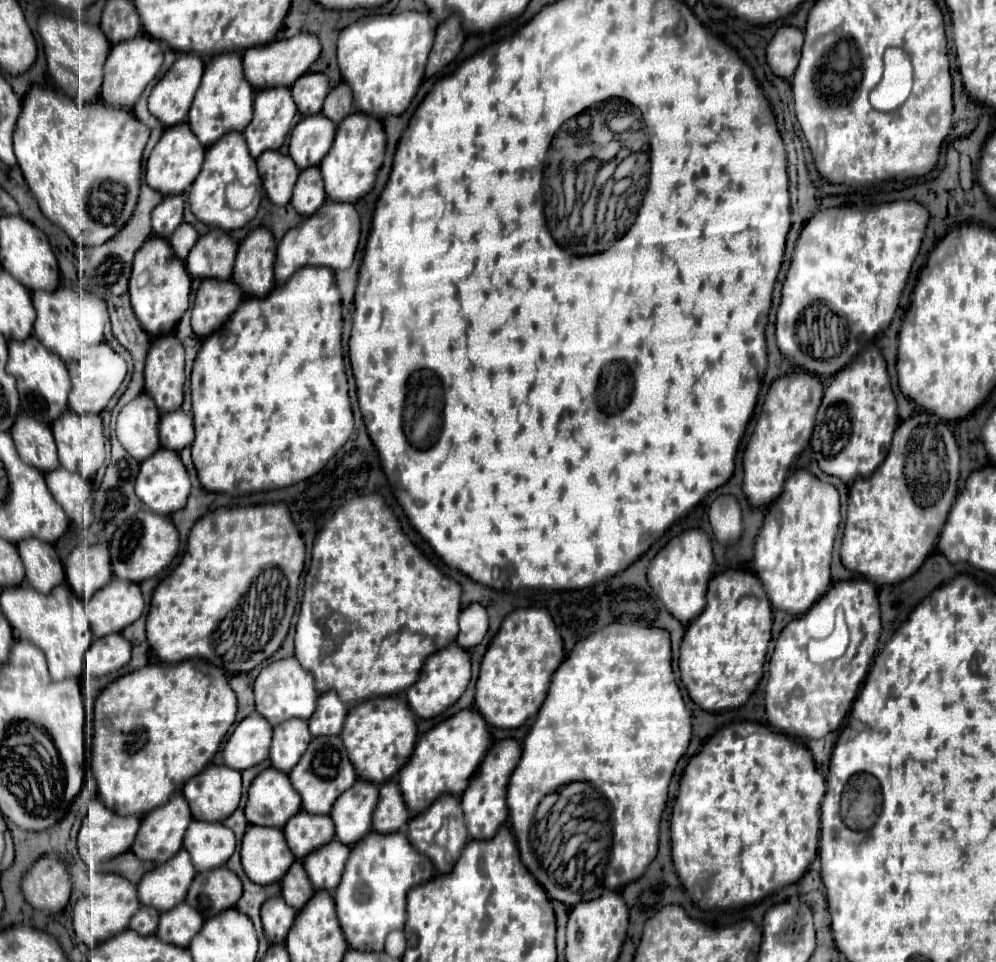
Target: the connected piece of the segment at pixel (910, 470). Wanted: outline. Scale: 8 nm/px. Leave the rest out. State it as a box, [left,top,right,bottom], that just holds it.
[840,411,960,585]

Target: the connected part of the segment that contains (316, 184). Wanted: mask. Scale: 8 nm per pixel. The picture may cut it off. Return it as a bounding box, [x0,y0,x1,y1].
[292,167,326,217]

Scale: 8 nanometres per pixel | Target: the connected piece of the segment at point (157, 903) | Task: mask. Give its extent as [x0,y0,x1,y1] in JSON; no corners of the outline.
[138,849,196,913]

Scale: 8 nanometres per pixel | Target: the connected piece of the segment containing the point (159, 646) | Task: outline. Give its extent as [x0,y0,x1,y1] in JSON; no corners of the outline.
[146,503,304,661]

